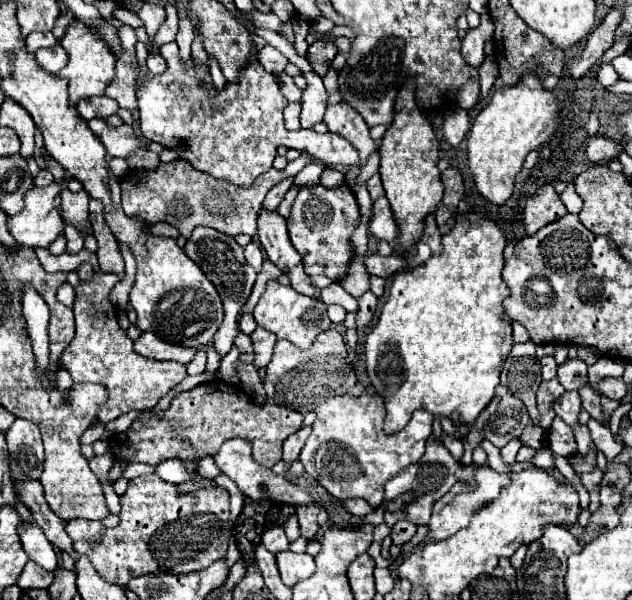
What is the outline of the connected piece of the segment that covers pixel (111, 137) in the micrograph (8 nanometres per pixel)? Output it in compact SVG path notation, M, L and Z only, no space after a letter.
M90 119L88 127L92 129L94 135L98 135L98 139L104 143L108 155L112 155L112 157L126 157L132 151L142 147L134 129L126 123L122 127L110 127L104 119Z

